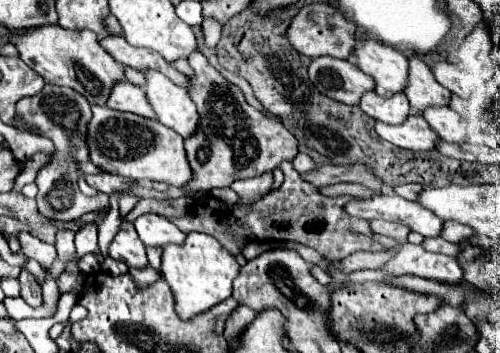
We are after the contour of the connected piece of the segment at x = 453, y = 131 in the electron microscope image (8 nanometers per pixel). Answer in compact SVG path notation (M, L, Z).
M428 106L422 116L430 128L448 142L466 142L466 122L448 106Z

